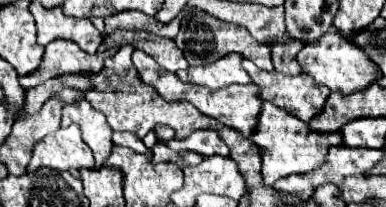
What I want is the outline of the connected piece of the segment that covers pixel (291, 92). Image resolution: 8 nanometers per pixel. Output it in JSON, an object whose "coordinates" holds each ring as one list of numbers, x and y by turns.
{"coordinates":[[243,59,245,71,261,87,261,99,275,103,277,107,297,115,301,121,309,121,321,113,325,99,329,97,329,87,321,87,313,77,301,73,297,77,283,77,279,73,259,71,251,61]]}

